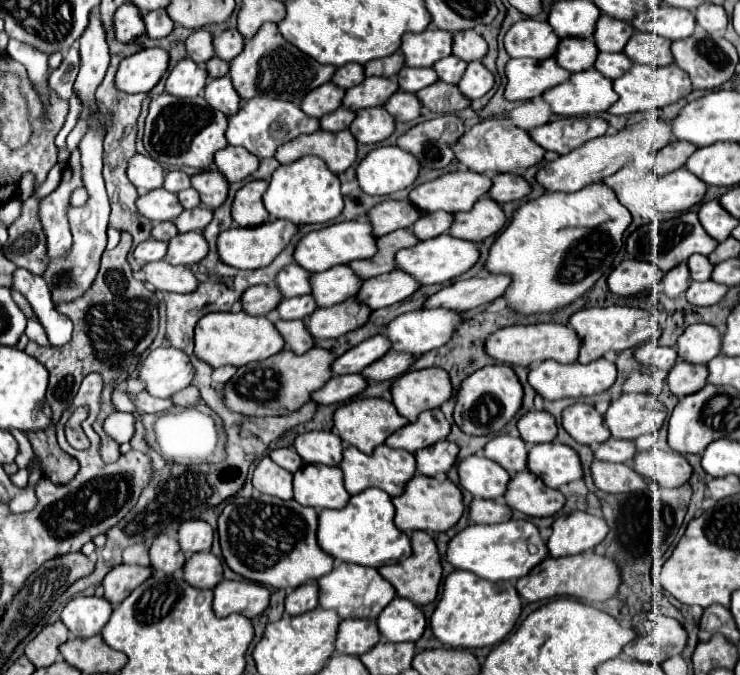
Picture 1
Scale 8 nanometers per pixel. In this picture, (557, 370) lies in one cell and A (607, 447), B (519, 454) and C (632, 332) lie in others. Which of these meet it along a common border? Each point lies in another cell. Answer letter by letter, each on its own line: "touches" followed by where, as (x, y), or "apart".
A: apart
B: apart
C: touches (591, 361)

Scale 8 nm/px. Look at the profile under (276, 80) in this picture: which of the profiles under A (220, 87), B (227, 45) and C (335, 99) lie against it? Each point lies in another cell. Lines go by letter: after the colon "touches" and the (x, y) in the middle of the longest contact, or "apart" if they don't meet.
A: touches (234, 88)
B: touches (239, 53)
C: touches (313, 89)

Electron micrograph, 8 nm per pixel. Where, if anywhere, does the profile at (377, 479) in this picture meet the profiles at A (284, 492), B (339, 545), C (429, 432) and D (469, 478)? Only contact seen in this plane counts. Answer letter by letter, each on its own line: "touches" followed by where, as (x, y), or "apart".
A: apart
B: touches (374, 487)
C: touches (398, 448)
D: apart

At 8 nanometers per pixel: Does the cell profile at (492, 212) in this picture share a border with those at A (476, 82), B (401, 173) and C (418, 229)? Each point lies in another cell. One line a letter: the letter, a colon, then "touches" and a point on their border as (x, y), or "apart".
A: apart
B: apart
C: touches (452, 223)

